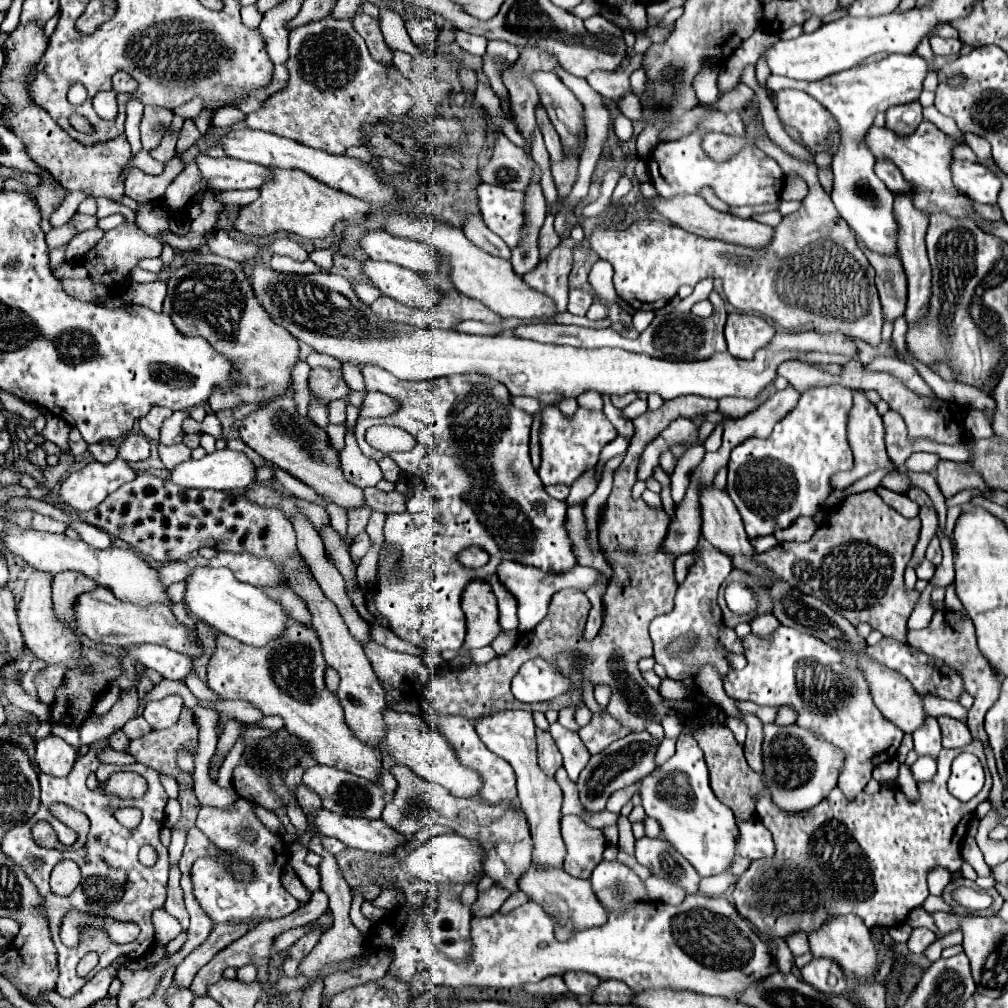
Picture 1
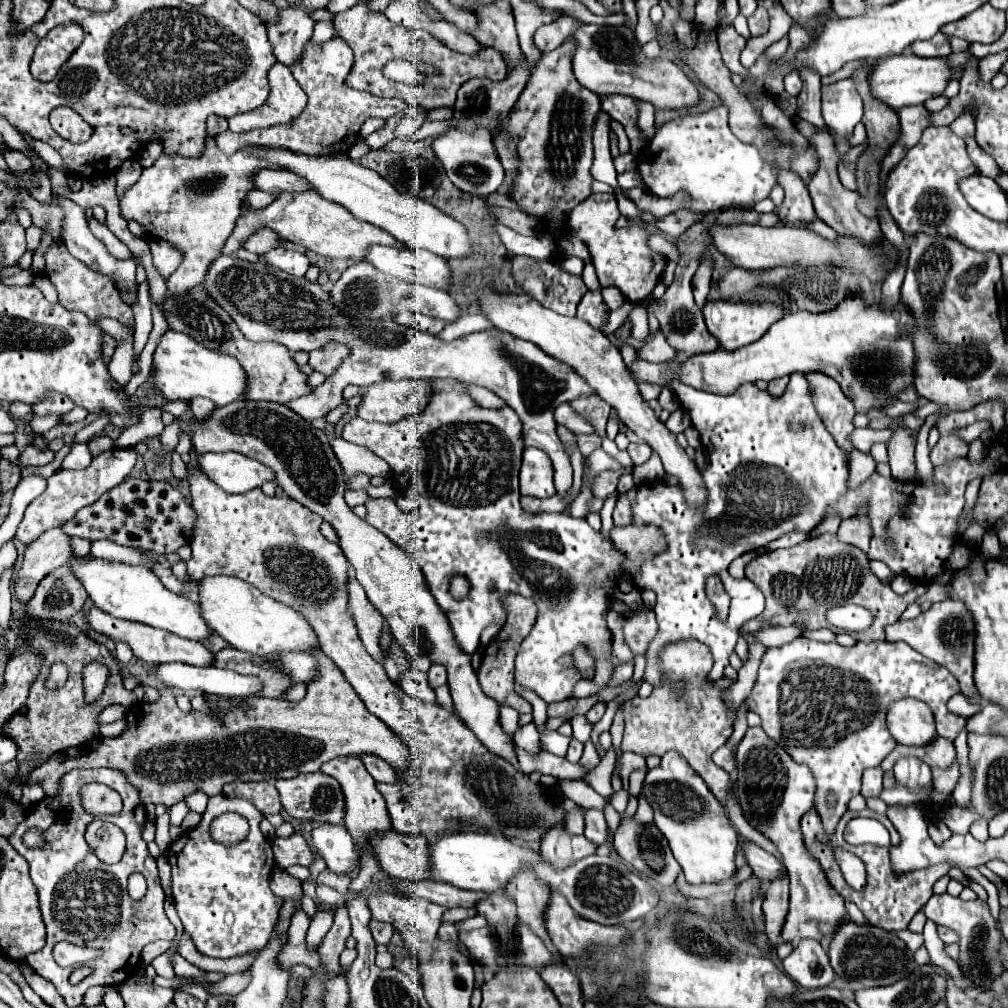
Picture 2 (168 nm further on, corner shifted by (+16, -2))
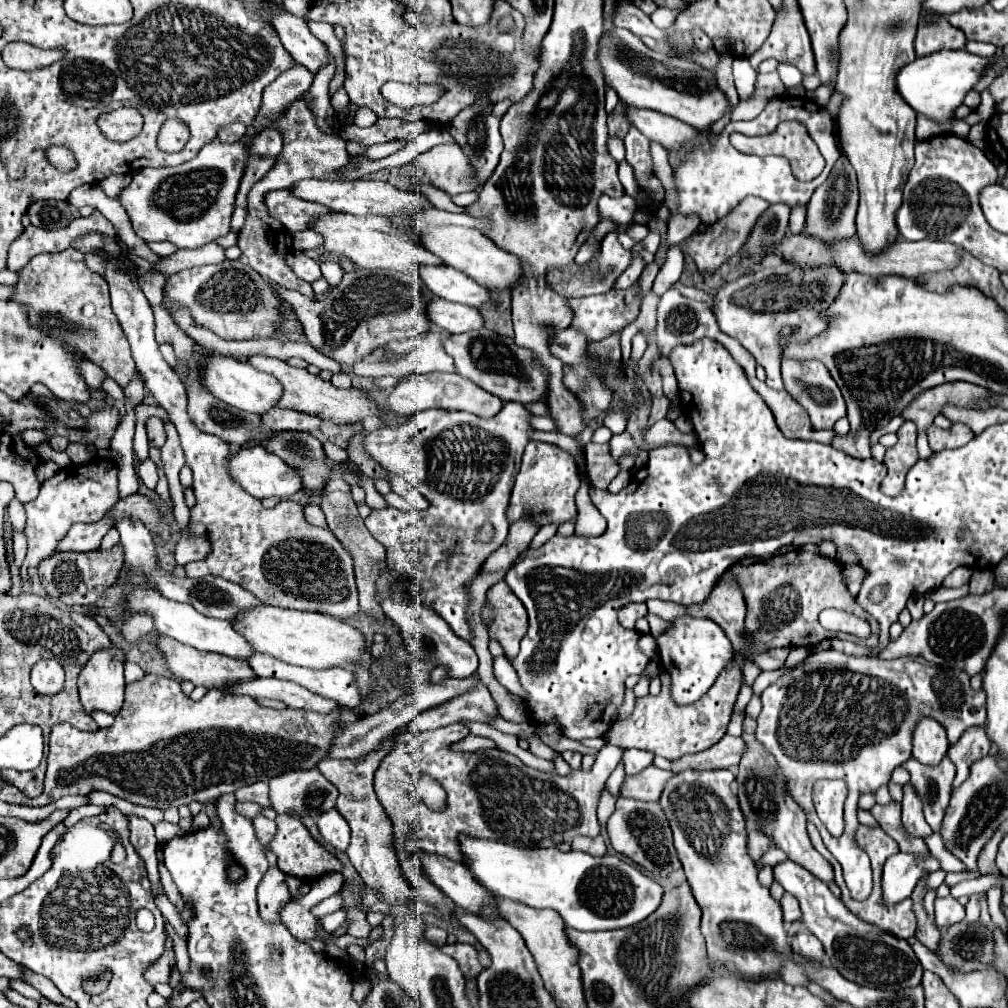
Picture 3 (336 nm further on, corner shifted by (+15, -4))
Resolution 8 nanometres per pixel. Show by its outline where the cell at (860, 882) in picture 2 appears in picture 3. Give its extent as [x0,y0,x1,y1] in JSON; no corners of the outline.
[757,650,985,900]

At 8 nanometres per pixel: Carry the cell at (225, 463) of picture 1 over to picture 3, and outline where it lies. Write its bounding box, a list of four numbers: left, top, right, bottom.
[227,446,301,498]

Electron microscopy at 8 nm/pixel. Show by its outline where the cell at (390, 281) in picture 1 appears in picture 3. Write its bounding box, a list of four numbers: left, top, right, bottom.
[427,298,483,334]

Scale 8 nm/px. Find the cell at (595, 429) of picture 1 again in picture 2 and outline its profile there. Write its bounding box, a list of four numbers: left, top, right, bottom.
[520,447,556,498]

